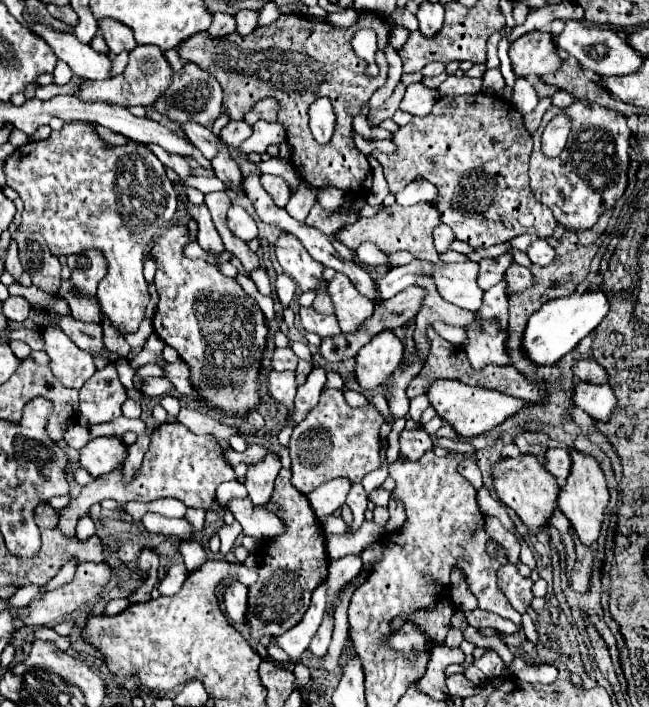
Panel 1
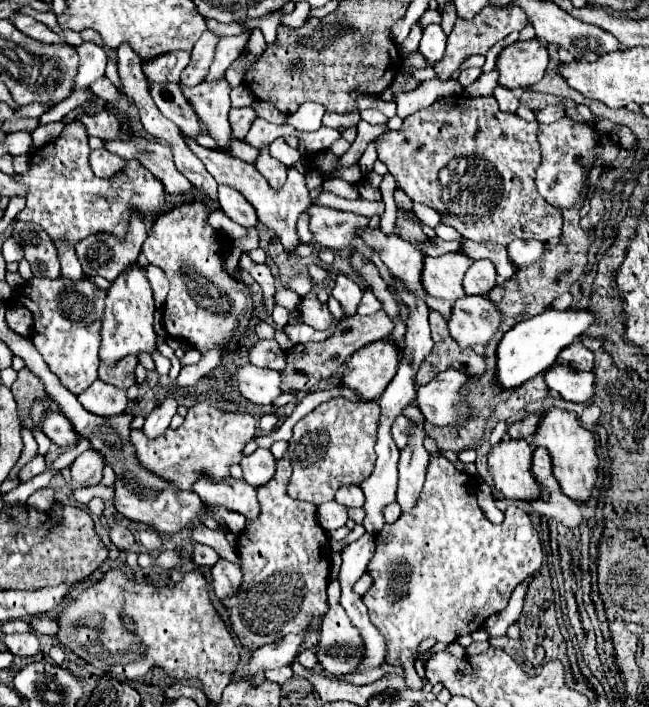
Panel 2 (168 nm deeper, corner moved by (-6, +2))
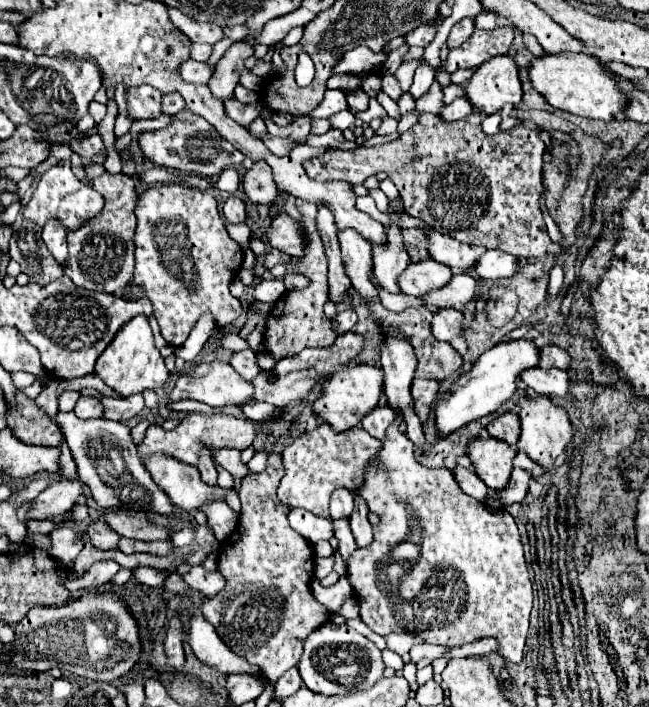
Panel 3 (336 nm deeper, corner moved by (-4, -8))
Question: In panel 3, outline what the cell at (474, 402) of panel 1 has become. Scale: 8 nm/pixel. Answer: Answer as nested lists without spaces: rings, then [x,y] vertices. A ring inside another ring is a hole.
[[[417,380],[411,382],[411,394],[415,394],[415,414],[419,416],[421,422],[429,418],[433,412],[433,402],[437,396],[437,382],[427,382],[427,380]]]

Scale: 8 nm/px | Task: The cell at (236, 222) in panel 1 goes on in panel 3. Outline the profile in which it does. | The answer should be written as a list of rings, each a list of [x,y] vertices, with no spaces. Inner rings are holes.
[[[229,196],[225,200],[225,206],[223,206],[223,214],[227,218],[227,222],[231,224],[239,224],[239,222],[245,222],[245,204],[237,198],[237,196]]]

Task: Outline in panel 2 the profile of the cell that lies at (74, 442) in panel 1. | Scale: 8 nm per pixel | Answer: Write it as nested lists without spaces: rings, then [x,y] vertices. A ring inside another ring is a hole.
[[[49,414],[43,422],[43,434],[47,434],[59,446],[73,446],[77,442],[77,432],[73,432],[73,424],[65,420],[61,414]]]

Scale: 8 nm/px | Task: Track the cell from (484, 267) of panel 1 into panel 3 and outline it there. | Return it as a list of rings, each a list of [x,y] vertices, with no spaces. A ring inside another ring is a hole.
[[[453,274],[451,282],[439,290],[431,290],[431,294],[425,294],[421,300],[427,306],[437,308],[463,308],[467,302],[473,300],[477,292],[477,280],[471,274]]]

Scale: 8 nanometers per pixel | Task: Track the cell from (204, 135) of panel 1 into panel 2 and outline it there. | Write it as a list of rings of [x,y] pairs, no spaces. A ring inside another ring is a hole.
[[[153,84],[149,92],[161,114],[171,122],[175,122],[183,134],[191,138],[203,134],[201,120],[197,120],[197,112],[193,112],[193,106],[187,104],[187,98],[183,96],[179,84],[163,84],[163,86]]]

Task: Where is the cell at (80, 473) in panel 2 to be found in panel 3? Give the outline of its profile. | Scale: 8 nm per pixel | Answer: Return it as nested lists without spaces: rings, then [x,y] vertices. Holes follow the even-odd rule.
[[[57,480],[31,502],[27,520],[49,520],[73,508],[83,486],[77,480]]]

